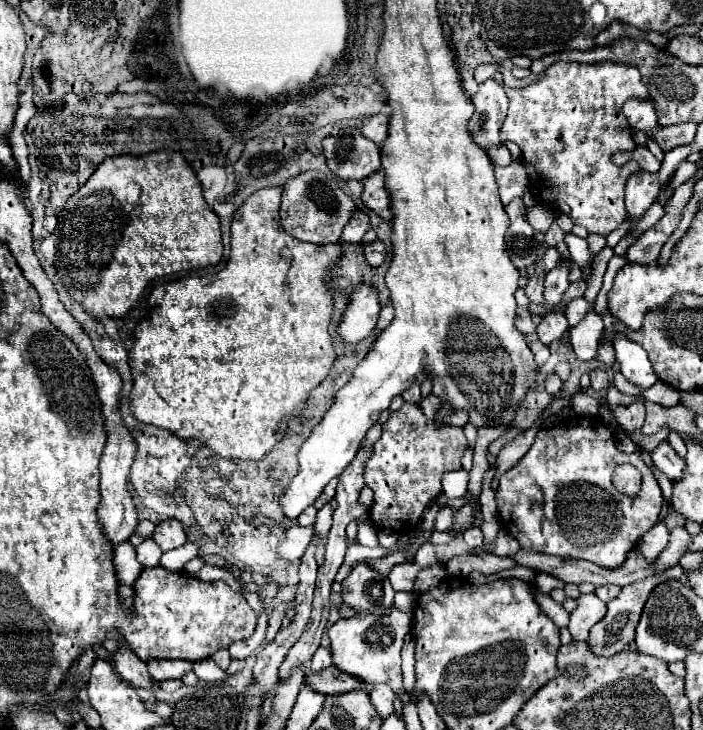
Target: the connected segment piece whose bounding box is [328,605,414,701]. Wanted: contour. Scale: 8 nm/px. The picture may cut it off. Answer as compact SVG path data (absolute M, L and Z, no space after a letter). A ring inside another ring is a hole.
M394 605L386 609L382 615L354 615L350 619L338 619L328 629L328 635L332 641L334 665L354 677L360 677L370 685L388 683L394 689L394 693L400 697L400 701L410 701L410 695L402 687L400 649L402 649L404 635L412 627L412 619L414 619L412 613L404 613Z

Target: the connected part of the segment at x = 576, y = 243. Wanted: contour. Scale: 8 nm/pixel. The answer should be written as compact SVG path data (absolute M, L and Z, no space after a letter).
M568 233L564 241L566 241L568 251L570 251L570 257L572 257L572 261L576 265L580 265L580 267L592 265L592 253L590 253L590 247L588 247L588 241L586 239L580 239L574 233Z

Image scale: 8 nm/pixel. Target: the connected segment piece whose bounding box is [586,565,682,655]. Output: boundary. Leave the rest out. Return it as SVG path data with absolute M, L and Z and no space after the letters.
M676 565L660 575L654 575L654 577L648 577L648 579L642 579L634 585L626 585L622 587L622 591L618 593L616 599L608 601L608 611L604 615L602 621L598 621L592 629L590 629L590 637L586 639L586 645L590 647L590 651L594 651L594 655L616 655L624 649L628 649L628 645L634 641L634 631L636 631L636 625L638 625L638 619L640 619L640 613L642 613L646 599L650 595L650 591L666 581L666 579L680 579L682 577L682 567Z

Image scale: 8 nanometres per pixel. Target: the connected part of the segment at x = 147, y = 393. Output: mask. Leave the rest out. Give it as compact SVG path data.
M270 187L270 189L260 189L252 193L234 213L232 219L232 249L230 249L230 259L226 267L212 275L212 277L182 277L176 281L164 281L154 285L152 293L148 295L148 307L150 313L138 323L136 333L134 333L134 347L130 349L130 367L132 367L132 413L138 421L150 423L162 429L172 431L180 439L198 439L206 447L210 447L214 453L226 457L226 459L264 459L274 445L282 439L282 435L288 429L288 423L292 417L296 417L308 399L308 393L318 387L326 375L330 373L334 361L336 361L336 351L332 345L332 337L328 333L330 321L332 321L332 311L334 311L334 295L326 283L330 267L334 267L341 258L341 245L339 243L325 246L314 245L314 243L302 243L298 239L292 239L290 233L282 231L280 223L280 199L282 199L282 187Z

